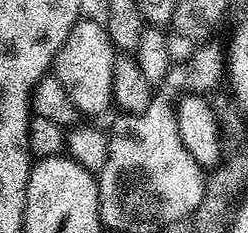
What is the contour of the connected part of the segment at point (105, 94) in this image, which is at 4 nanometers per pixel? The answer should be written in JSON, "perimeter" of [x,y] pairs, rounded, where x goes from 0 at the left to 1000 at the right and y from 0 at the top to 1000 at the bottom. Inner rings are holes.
{"perimeter":[[[323,86],[290,120],[290,137],[274,137],[274,172],[258,172],[258,189],[234,215],[234,236],[218,245],[210,313],[242,343],[274,429],[290,429],[319,494],[411,489],[427,468],[448,468],[460,429],[452,292],[464,245],[460,193],[407,90]]]}

